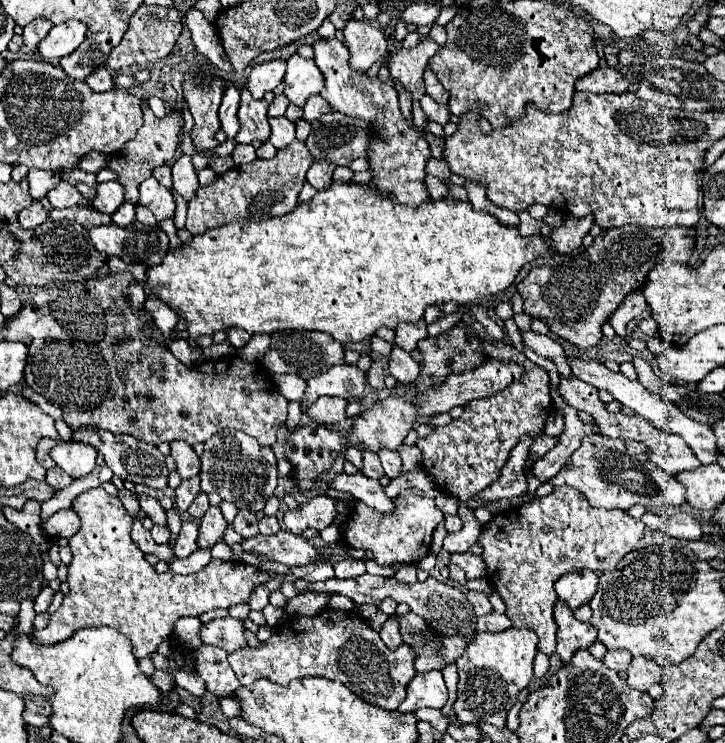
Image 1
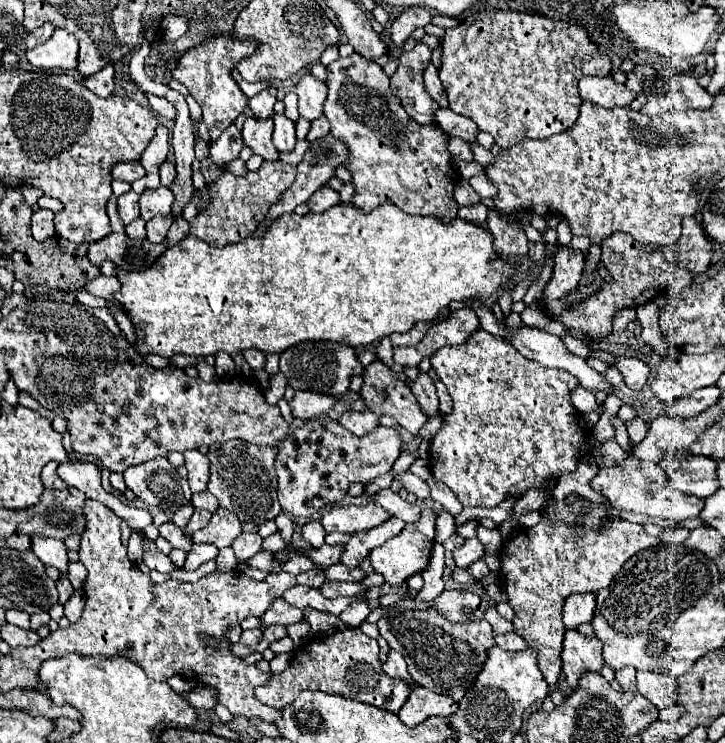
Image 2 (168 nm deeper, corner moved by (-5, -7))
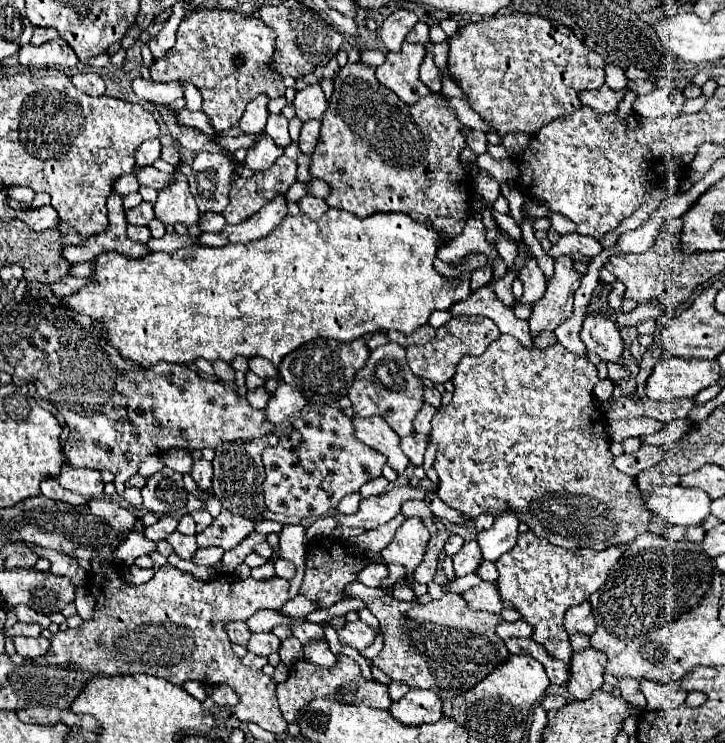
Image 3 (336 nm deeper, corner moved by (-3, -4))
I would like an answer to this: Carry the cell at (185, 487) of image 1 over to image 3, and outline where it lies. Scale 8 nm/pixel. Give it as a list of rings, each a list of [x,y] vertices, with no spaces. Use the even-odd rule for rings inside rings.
[[[165,515],[165,517],[161,517],[155,525],[151,525],[145,527],[145,537],[149,539],[149,541],[161,541],[161,539],[165,539],[169,533],[173,533],[175,529],[177,529],[177,519],[175,517],[169,517],[169,515]]]

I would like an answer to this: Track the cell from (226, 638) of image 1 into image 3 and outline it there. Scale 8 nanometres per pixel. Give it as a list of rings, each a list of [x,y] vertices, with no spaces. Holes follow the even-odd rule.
[[[271,631],[269,633],[255,633],[255,635],[251,635],[251,639],[247,643],[249,653],[263,655],[263,657],[269,657],[271,653],[277,653],[279,647],[281,647],[281,639],[277,635],[273,635]]]

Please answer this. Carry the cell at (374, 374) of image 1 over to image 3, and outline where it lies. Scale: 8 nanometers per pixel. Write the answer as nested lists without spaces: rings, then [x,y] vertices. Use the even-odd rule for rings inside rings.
[[[451,317],[435,335],[435,339],[427,345],[419,345],[419,347],[407,347],[407,363],[411,367],[411,371],[423,379],[429,379],[433,383],[447,383],[453,379],[455,375],[455,367],[459,363],[461,357],[465,355],[473,355],[479,357],[489,343],[499,339],[499,331],[497,325],[491,319],[485,317]]]

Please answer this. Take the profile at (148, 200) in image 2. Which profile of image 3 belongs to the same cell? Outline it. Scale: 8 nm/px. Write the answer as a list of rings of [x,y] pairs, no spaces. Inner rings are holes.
[[[145,201],[141,205],[129,209],[125,215],[127,215],[129,225],[149,225],[149,221],[155,217],[153,215],[153,205],[145,203]]]

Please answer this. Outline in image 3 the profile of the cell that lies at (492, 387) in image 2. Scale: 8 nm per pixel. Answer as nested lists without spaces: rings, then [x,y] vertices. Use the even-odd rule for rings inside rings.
[[[501,335],[497,341],[493,341],[487,351],[479,357],[465,357],[461,359],[461,363],[457,365],[457,373],[453,377],[453,401],[449,405],[443,405],[441,411],[435,413],[433,417],[433,431],[431,431],[431,441],[437,443],[439,451],[437,451],[437,459],[435,459],[435,469],[439,475],[439,491],[437,495],[443,499],[443,503],[447,503],[449,507],[465,513],[467,517],[475,519],[481,513],[491,513],[491,515],[501,515],[505,511],[513,511],[519,515],[519,521],[527,523],[529,529],[537,535],[547,539],[549,543],[557,545],[557,547],[565,547],[565,549],[595,549],[595,551],[603,551],[607,547],[619,547],[619,545],[627,545],[635,539],[635,535],[647,533],[649,527],[649,519],[651,513],[645,509],[645,503],[641,501],[639,489],[635,487],[635,479],[619,473],[613,467],[613,455],[609,451],[609,435],[607,435],[607,419],[603,417],[601,409],[595,407],[595,397],[593,397],[593,387],[597,383],[597,367],[585,357],[585,355],[575,355],[571,351],[567,351],[559,341],[555,345],[549,345],[545,349],[525,349],[521,347],[521,343],[517,343],[517,339],[513,339],[511,335]]]

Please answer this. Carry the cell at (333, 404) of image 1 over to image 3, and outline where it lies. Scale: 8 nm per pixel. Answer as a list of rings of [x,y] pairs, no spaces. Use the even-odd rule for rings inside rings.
[[[355,417],[353,425],[357,431],[357,437],[363,443],[367,443],[371,449],[385,455],[389,467],[397,475],[405,473],[405,469],[409,467],[409,457],[401,451],[399,437],[395,435],[395,431],[381,417],[367,417],[367,419]]]

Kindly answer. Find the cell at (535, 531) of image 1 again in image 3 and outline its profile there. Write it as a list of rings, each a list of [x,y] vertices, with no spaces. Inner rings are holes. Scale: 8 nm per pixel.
[[[527,531],[517,537],[517,543],[511,551],[495,561],[499,569],[497,587],[503,601],[515,605],[525,621],[533,627],[533,639],[541,643],[549,655],[567,663],[571,661],[573,649],[563,627],[563,615],[569,607],[587,601],[589,595],[605,583],[609,569],[619,561],[623,549],[625,547],[609,547],[601,553],[593,549],[569,551],[555,547],[547,539]]]

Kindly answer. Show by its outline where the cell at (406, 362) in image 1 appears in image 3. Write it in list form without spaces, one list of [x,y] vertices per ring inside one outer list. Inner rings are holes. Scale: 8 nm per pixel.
[[[423,405],[421,411],[417,413],[415,421],[413,421],[413,427],[415,427],[415,433],[421,433],[421,435],[429,435],[431,433],[431,419],[435,415],[435,407],[431,405]]]

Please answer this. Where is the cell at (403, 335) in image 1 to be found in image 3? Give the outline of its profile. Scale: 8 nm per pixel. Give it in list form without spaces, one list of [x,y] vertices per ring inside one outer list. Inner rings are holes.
[[[427,323],[427,325],[421,325],[419,329],[415,329],[411,335],[405,335],[401,331],[389,331],[387,333],[391,341],[403,345],[403,347],[409,347],[409,345],[427,345],[433,337],[435,337],[435,329]]]

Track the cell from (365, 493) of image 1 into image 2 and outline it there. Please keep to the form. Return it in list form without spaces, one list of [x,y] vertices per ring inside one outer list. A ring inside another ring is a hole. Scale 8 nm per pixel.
[[[389,488],[375,492],[371,498],[377,506],[383,506],[391,516],[401,518],[403,522],[415,522],[419,518],[421,508],[417,504],[411,504],[411,502],[403,500],[397,492],[393,492]]]

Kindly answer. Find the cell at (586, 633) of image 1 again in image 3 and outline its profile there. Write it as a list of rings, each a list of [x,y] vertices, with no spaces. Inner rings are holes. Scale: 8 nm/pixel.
[[[585,649],[581,653],[573,653],[571,659],[571,679],[567,683],[567,691],[573,699],[589,699],[595,689],[603,685],[607,657],[597,649]]]

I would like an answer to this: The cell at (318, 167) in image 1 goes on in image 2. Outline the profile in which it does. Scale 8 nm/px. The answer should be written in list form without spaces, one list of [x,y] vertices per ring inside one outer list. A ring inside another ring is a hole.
[[[321,186],[309,200],[307,200],[307,206],[311,208],[311,212],[325,212],[329,210],[331,206],[337,206],[341,200],[339,200],[339,192],[329,188],[329,186]]]

